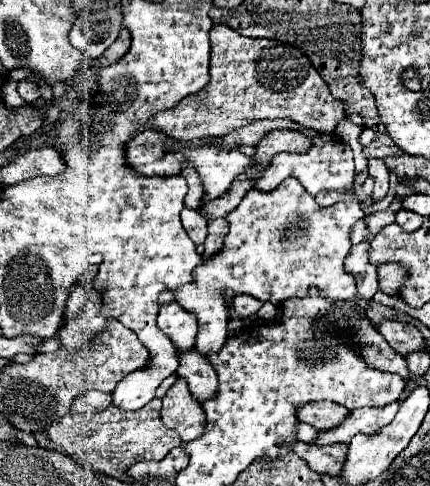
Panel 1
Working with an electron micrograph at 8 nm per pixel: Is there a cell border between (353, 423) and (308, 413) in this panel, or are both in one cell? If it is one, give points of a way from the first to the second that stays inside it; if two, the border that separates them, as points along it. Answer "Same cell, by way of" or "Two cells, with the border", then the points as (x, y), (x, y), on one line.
Two cells, with the border (319, 431), (329, 430), (337, 426), (346, 418), (349, 411)

